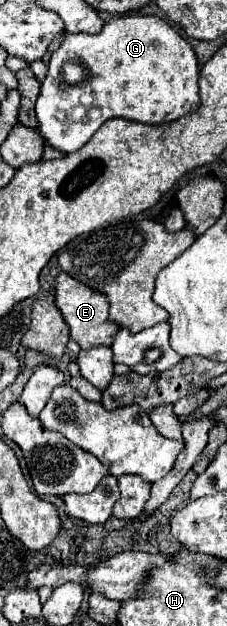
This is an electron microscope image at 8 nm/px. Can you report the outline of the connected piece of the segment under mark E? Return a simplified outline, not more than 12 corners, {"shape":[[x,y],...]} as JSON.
{"shape":[[69,274],[55,278],[55,304],[83,350],[111,346],[109,302]]}

